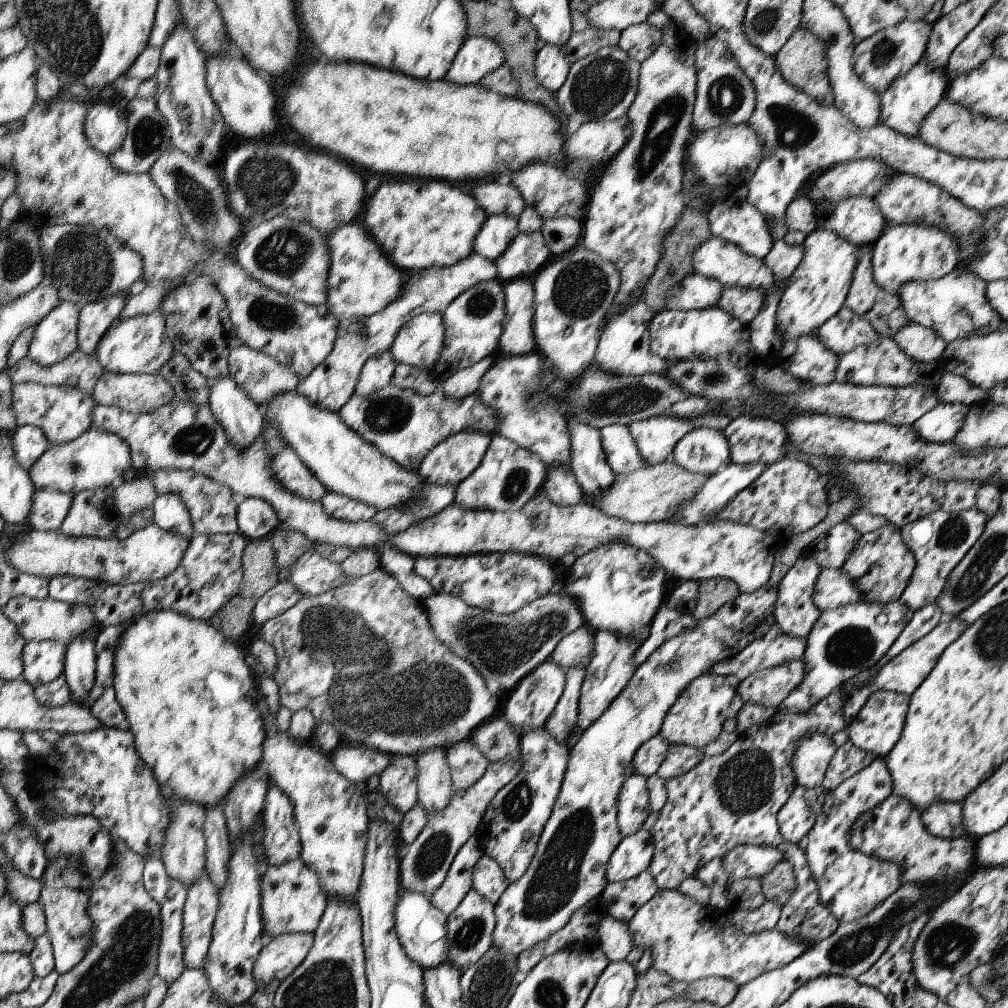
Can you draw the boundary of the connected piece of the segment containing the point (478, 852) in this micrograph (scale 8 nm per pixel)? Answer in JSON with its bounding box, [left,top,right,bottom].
[431,834,483,916]

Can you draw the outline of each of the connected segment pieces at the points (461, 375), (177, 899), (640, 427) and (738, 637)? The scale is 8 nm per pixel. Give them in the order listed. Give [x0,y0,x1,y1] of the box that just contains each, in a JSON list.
[[439,355,495,399],[143,859,187,986],[630,413,731,465],[493,585,778,956]]

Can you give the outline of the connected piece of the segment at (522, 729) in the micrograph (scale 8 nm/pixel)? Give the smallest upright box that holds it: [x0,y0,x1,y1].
[503,660,566,738]

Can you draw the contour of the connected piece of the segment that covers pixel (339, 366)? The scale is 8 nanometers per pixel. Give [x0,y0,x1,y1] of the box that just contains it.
[296,252,497,414]

